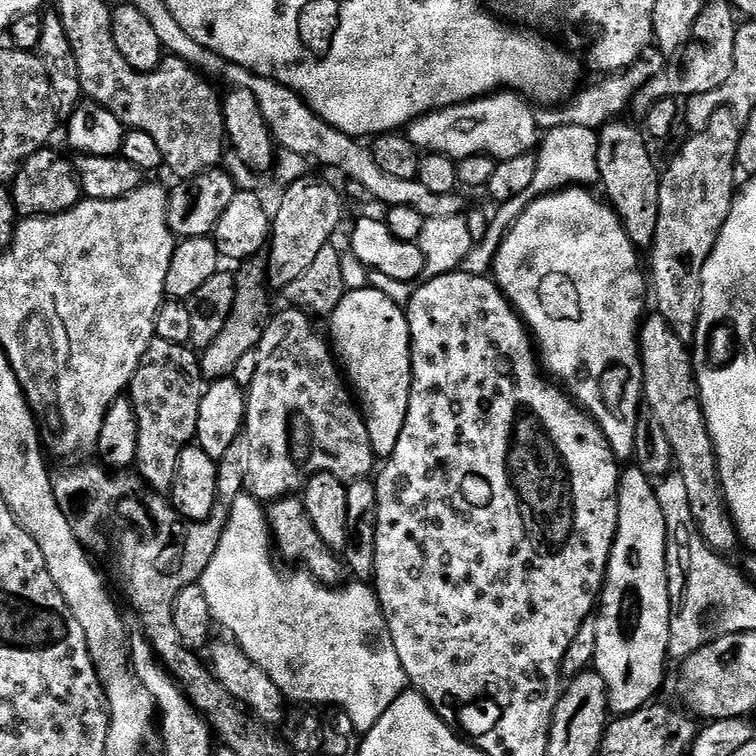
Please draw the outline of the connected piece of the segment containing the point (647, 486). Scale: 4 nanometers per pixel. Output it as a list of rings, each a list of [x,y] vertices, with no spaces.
[[[628,466],[620,473],[620,485],[616,488],[618,498],[618,526],[610,550],[608,568],[604,571],[604,586],[598,597],[598,630],[594,671],[608,688],[608,706],[616,716],[627,716],[645,707],[664,680],[664,664],[669,663],[670,642],[670,594],[668,593],[668,545],[670,525],[658,506],[656,484],[642,470]]]

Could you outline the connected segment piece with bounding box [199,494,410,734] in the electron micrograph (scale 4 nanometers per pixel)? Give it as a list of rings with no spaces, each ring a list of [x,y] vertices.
[[[247,494],[240,496],[230,510],[218,550],[214,550],[210,566],[206,566],[200,577],[199,586],[206,594],[213,621],[219,627],[221,624],[236,645],[266,670],[274,686],[278,686],[289,701],[296,700],[292,702],[300,706],[332,704],[328,706],[335,706],[348,715],[357,733],[369,732],[378,718],[410,688],[406,670],[402,670],[402,662],[398,662],[398,650],[394,650],[394,642],[385,635],[384,611],[380,609],[375,591],[364,582],[343,586],[321,584],[307,570],[283,576],[272,556],[274,541],[261,501]]]

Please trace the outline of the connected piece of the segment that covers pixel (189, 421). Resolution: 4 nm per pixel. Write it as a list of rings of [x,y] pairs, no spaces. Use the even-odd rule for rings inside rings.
[[[154,338],[150,346],[146,346],[146,354],[142,354],[142,362],[134,374],[132,383],[128,385],[127,395],[132,401],[134,414],[138,418],[138,454],[134,472],[158,493],[171,493],[174,474],[178,470],[178,458],[182,450],[195,441],[198,430],[198,410],[202,406],[205,387],[206,381],[200,369],[199,355],[189,345]]]

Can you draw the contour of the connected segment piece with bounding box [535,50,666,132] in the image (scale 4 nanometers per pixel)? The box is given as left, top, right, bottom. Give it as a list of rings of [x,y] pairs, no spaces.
[[[656,50],[645,55],[645,58],[636,60],[630,67],[620,72],[611,73],[602,80],[583,91],[577,91],[564,105],[547,105],[535,111],[535,122],[541,131],[548,131],[561,125],[584,126],[592,130],[599,130],[605,124],[617,119],[625,109],[628,110],[637,91],[649,81],[650,77],[658,75],[666,66],[665,53]]]

